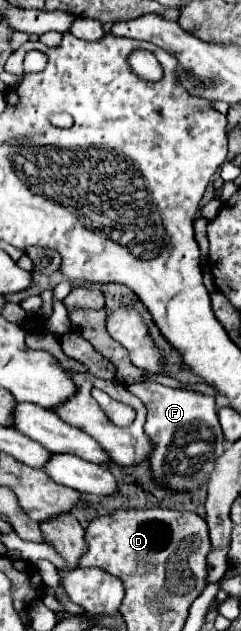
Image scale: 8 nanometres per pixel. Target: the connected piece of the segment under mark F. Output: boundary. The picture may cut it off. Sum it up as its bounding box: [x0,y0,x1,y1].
[127,381,223,491]

